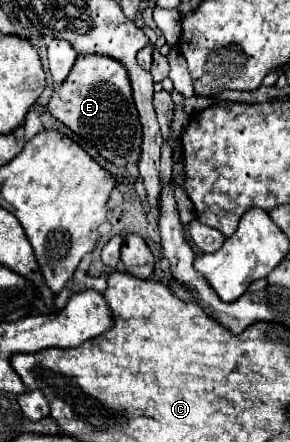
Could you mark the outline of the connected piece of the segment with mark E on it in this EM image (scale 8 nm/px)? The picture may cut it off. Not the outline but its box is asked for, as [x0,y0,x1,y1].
[47,56,143,166]

